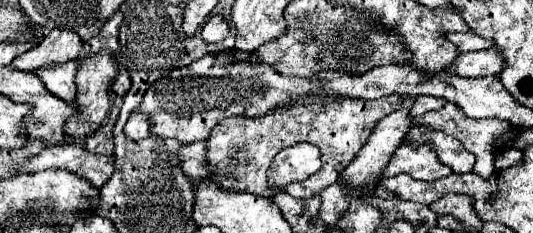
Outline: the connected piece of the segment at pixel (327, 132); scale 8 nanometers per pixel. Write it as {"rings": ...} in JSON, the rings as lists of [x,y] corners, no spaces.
{"rings":[[[397,94],[383,96],[377,100],[361,100],[361,98],[335,98],[335,100],[309,100],[293,104],[291,108],[279,108],[261,118],[227,118],[217,124],[207,140],[207,162],[211,176],[209,180],[217,182],[225,190],[235,192],[251,192],[259,196],[273,196],[277,190],[269,190],[265,184],[265,172],[277,152],[283,148],[295,146],[299,142],[315,144],[321,150],[323,166],[319,174],[313,174],[302,182],[295,182],[285,188],[287,194],[307,198],[315,196],[327,186],[335,184],[345,166],[355,158],[361,146],[367,142],[375,124],[383,118],[383,114],[391,114],[399,108],[401,98]]]}

